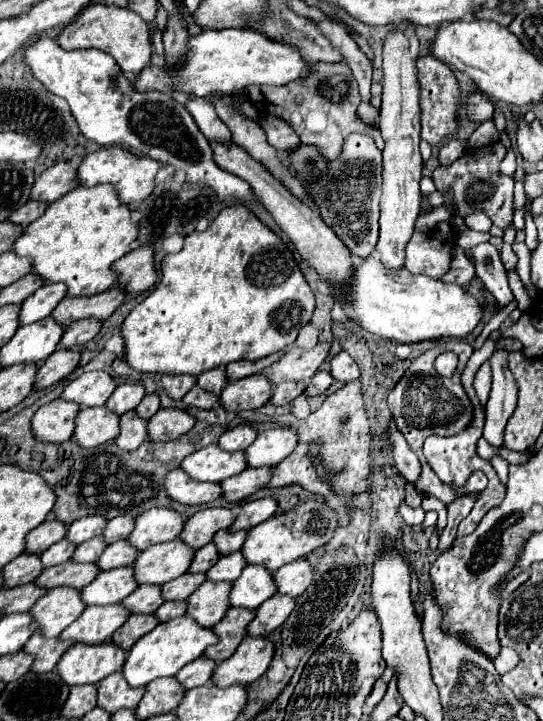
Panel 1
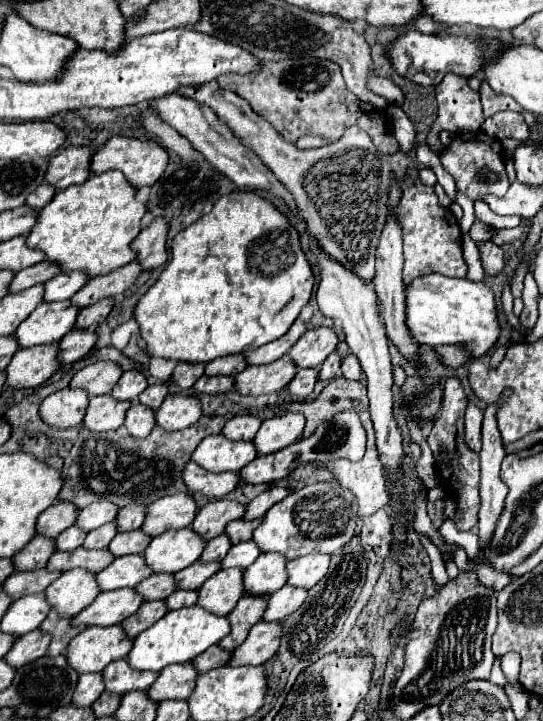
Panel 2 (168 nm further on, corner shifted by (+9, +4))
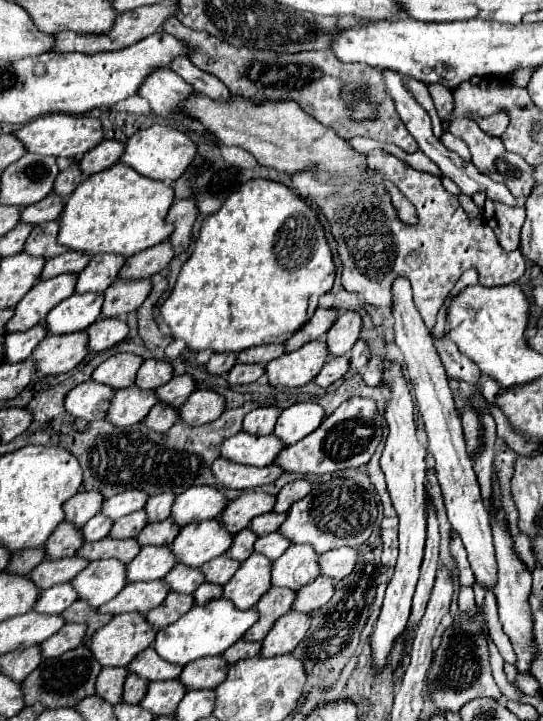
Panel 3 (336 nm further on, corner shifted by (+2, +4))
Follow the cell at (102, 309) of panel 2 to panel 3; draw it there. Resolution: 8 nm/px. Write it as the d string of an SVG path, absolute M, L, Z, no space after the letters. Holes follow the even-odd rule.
M150 279L142 281L114 281L104 291L104 305L100 317L124 317L136 311L150 293Z

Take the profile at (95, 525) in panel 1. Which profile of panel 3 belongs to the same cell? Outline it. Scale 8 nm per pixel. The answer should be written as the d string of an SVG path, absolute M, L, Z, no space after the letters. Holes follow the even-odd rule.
M124 491L116 497L110 497L104 501L102 505L102 515L110 517L112 521L118 521L120 517L128 515L128 513L134 513L134 511L140 511L146 503L146 493L142 491Z

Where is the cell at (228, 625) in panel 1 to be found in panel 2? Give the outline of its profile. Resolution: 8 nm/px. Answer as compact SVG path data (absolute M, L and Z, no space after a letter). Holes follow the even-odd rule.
M245 595L239 601L239 605L227 615L227 619L231 623L231 633L227 637L223 637L219 647L227 649L227 651L233 651L235 647L239 647L247 639L249 629L263 619L265 609L267 609L267 597Z

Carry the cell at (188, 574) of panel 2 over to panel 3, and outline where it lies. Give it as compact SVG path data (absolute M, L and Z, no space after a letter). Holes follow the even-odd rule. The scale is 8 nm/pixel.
M220 555L212 561L208 561L206 565L200 567L202 573L204 573L204 579L206 583L216 583L216 585L224 585L230 581L230 577L234 575L234 561L226 555Z

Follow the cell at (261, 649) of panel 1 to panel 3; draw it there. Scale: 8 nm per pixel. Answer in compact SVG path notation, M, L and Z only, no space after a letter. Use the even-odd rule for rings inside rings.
M288 611L282 615L276 625L272 625L268 637L262 641L260 655L262 657L276 657L292 653L292 649L302 641L310 627L310 615Z

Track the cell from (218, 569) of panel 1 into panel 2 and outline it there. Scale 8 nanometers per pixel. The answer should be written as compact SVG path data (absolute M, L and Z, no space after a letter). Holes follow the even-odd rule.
M255 541L237 543L237 545L233 545L229 549L229 553L221 561L221 565L223 565L223 569L227 569L227 567L243 567L243 569L247 569L255 561L255 557L259 557L259 555L261 555L261 549L255 545Z

